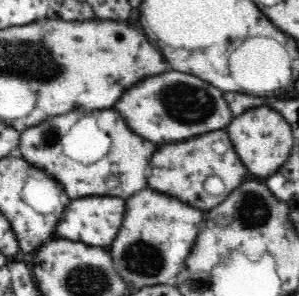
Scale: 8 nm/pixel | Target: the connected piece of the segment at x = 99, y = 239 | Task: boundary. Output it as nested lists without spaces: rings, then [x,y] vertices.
[[[84,197],[76,199],[66,207],[66,213],[56,229],[56,239],[68,239],[70,241],[82,241],[86,245],[96,245],[108,249],[120,231],[120,225],[124,221],[126,201],[120,197]]]

